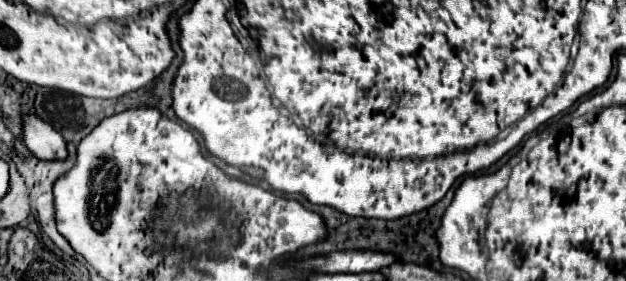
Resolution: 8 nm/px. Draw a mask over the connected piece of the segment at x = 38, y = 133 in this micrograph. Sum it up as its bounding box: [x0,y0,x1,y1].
[24,116,68,160]

